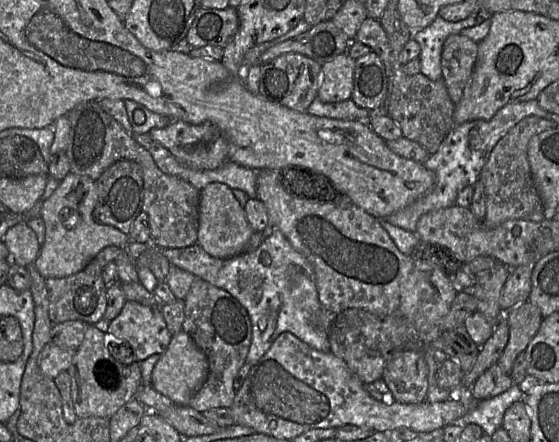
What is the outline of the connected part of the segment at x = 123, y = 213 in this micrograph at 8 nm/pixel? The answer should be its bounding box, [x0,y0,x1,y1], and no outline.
[93,160,144,235]

